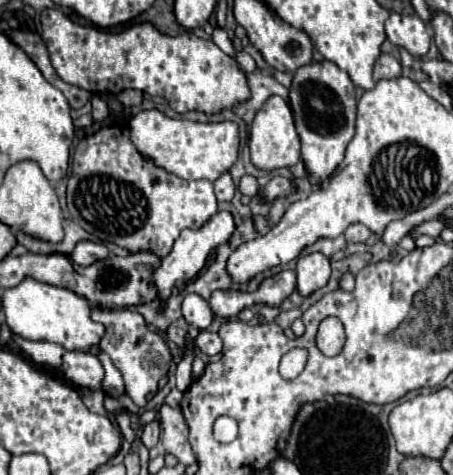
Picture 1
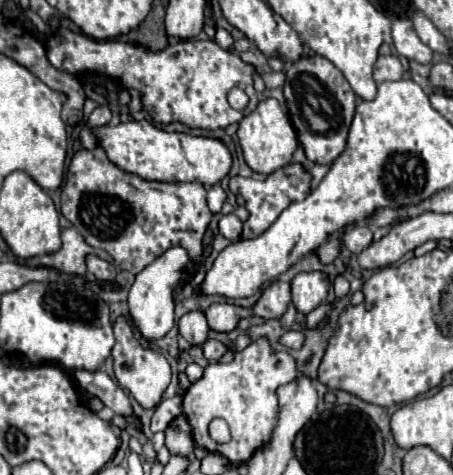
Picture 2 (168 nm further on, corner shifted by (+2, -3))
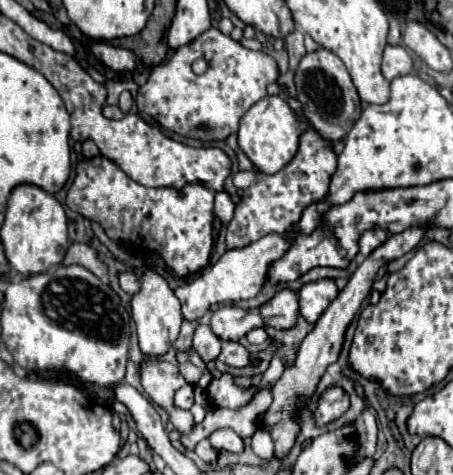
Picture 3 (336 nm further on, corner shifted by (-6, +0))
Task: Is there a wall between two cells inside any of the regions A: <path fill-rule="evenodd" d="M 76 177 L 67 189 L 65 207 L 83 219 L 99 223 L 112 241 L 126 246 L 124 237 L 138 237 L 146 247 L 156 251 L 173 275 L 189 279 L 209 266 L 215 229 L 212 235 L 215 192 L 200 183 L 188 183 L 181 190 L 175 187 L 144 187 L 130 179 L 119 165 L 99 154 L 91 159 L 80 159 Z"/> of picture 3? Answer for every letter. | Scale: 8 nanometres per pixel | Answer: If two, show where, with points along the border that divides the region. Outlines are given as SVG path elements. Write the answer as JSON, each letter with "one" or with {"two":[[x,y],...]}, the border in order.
{"A":"one"}

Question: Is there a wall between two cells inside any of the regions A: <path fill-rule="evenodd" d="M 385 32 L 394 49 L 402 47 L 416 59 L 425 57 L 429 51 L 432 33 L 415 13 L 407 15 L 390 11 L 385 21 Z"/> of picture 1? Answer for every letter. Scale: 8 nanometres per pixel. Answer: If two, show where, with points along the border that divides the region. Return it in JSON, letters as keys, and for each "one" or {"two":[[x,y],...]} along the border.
{"A":"one"}

